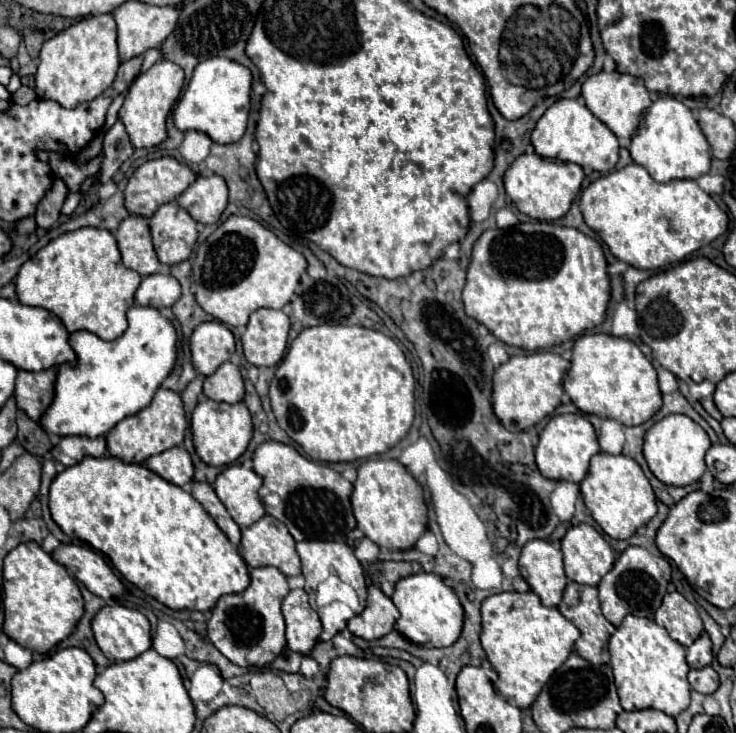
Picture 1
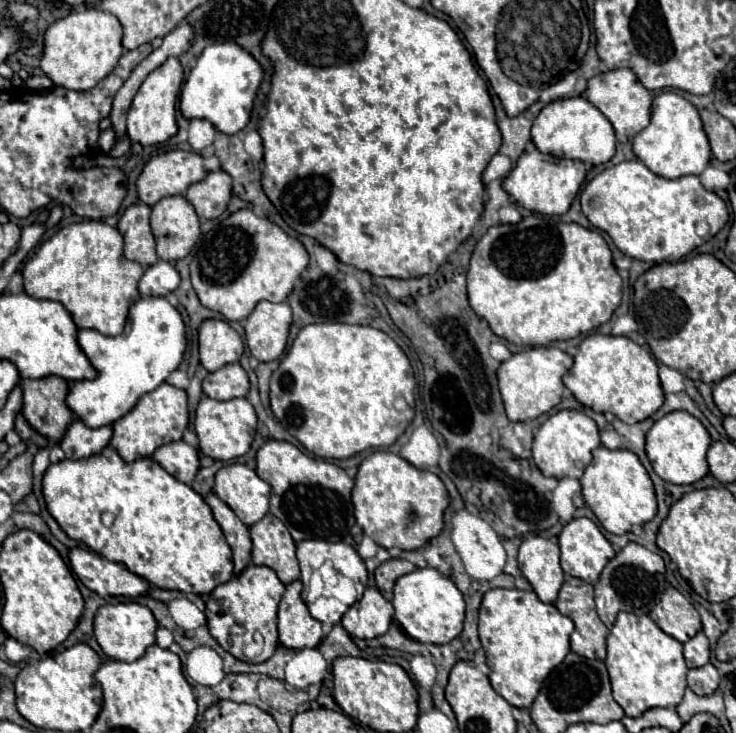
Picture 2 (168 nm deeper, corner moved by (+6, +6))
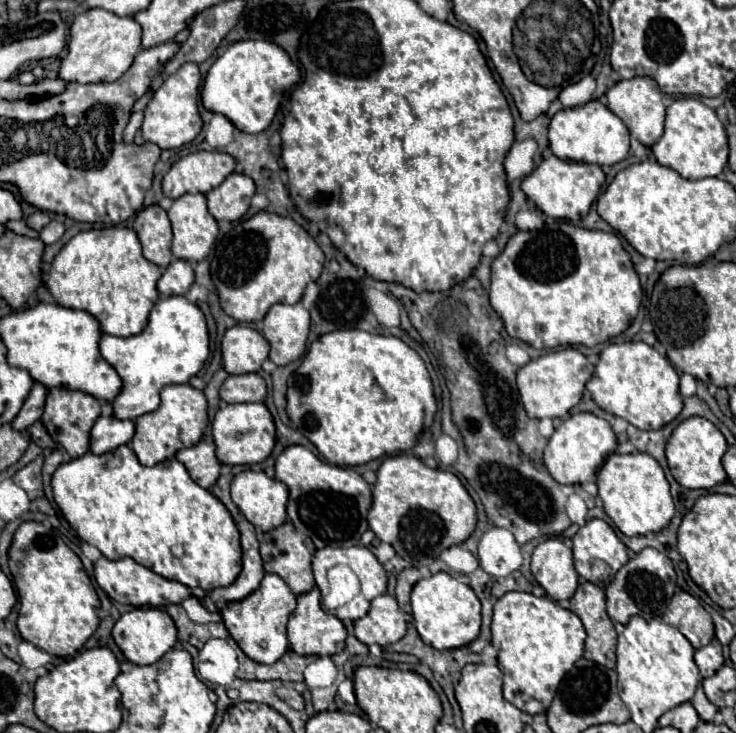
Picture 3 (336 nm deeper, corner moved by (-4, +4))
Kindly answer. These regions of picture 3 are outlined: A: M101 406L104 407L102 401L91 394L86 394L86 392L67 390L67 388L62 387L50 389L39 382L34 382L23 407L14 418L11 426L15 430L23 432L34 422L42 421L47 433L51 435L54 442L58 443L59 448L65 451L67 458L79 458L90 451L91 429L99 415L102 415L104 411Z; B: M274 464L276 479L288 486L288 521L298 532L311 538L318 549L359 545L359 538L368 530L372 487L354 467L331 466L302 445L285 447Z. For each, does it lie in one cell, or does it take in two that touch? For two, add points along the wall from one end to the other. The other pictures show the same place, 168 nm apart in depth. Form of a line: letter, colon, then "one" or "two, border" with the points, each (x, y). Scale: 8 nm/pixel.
A: two, border (49, 388), (43, 402), (40, 420)
B: one

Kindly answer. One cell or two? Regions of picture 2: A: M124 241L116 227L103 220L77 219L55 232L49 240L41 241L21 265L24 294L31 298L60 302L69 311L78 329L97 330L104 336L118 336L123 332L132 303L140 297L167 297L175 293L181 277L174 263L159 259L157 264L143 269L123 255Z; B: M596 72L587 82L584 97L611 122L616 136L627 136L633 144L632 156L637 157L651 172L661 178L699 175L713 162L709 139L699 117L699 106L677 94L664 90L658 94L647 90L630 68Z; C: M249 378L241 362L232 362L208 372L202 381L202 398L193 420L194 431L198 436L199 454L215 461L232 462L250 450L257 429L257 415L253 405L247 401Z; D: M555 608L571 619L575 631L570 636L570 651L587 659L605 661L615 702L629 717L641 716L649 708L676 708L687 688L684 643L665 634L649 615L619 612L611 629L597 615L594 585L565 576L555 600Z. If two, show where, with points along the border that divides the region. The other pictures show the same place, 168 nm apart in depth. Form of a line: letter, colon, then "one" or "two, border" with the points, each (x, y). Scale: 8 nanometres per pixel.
A: two, border (144, 269), (137, 282), (137, 291), (140, 296)
B: two, border (655, 94), (650, 103), (648, 123), (629, 140)
C: two, border (204, 395), (222, 400), (240, 396), (245, 397)
D: two, border (609, 629), (605, 639), (605, 660)

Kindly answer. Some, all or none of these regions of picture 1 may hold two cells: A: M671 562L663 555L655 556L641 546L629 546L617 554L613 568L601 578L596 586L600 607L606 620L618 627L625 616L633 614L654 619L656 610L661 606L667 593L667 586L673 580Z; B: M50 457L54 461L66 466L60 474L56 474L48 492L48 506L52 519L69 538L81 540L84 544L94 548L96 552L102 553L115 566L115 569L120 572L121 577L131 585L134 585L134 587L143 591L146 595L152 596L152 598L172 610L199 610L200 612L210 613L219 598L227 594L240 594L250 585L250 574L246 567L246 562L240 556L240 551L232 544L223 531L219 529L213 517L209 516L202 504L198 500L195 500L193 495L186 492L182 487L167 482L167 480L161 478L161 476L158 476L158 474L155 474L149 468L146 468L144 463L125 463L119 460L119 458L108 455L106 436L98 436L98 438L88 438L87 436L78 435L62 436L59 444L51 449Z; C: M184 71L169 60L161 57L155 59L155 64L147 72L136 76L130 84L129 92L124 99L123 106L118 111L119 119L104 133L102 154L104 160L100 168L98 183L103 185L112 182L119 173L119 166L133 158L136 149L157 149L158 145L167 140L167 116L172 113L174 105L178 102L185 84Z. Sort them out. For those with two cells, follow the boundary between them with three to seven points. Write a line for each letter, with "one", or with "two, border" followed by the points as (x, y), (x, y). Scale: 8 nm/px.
A: one
B: two, border (107, 455), (99, 457), (86, 456), (81, 461), (66, 467)
C: two, border (119, 119), (128, 133), (130, 142), (135, 147)

